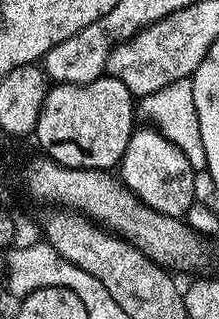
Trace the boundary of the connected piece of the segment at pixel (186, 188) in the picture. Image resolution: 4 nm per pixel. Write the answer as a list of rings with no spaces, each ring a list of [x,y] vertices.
[[[153,129],[135,130],[128,141],[128,149],[124,149],[124,157],[120,164],[120,178],[126,188],[144,205],[156,209],[156,213],[164,213],[168,217],[181,219],[186,217],[195,203],[193,193],[193,177],[195,171],[188,165],[188,157],[165,139],[159,131]]]

